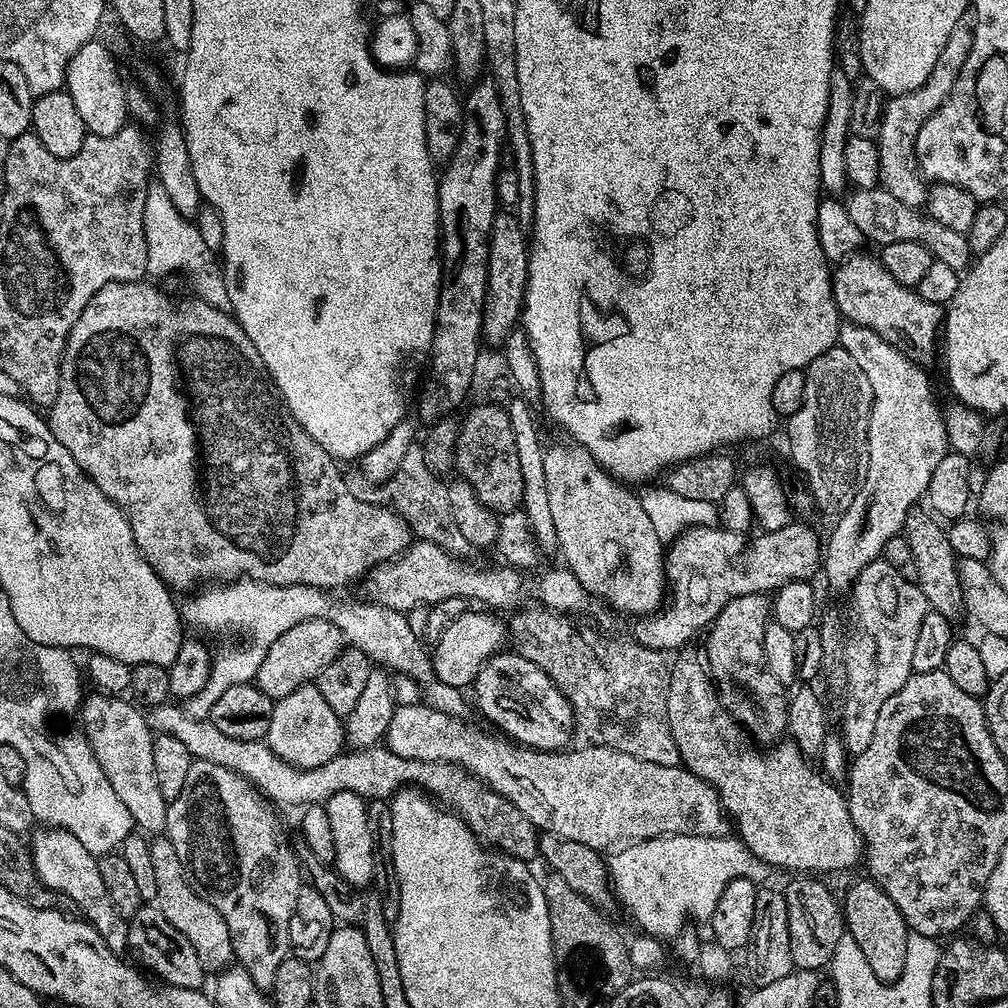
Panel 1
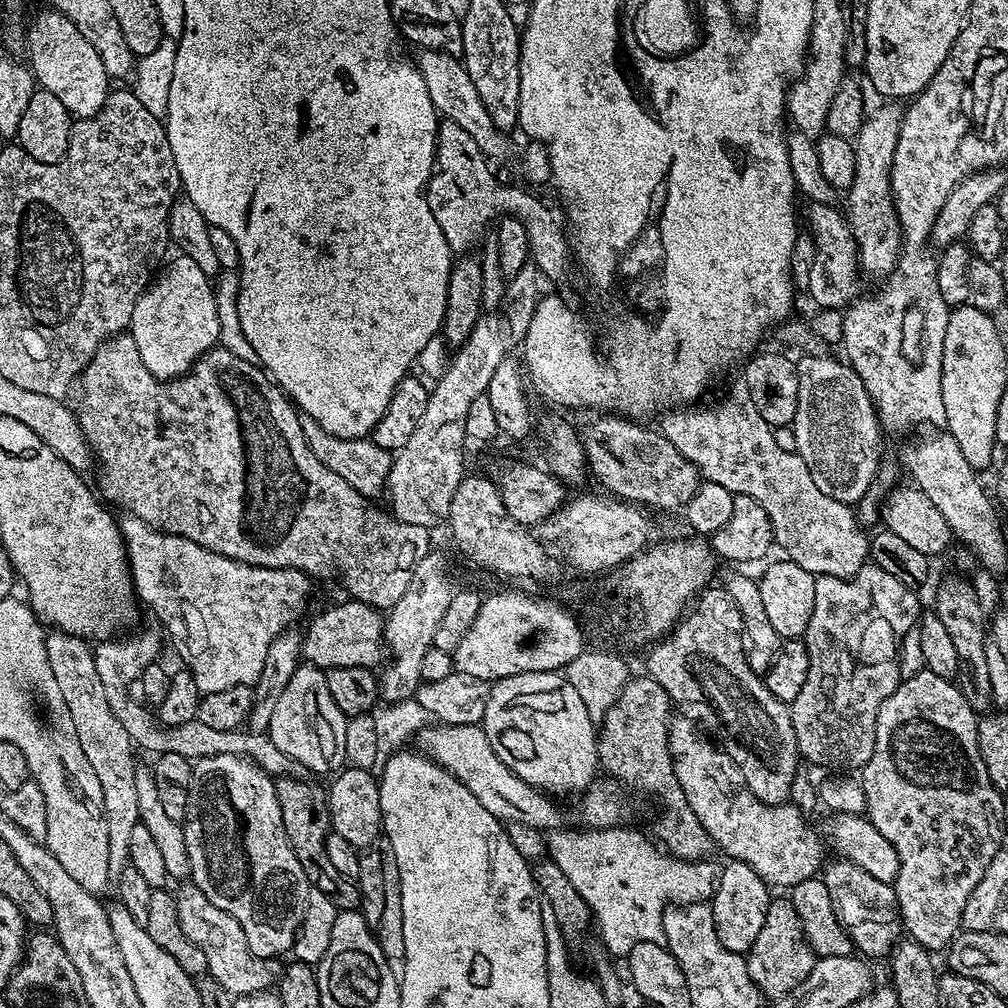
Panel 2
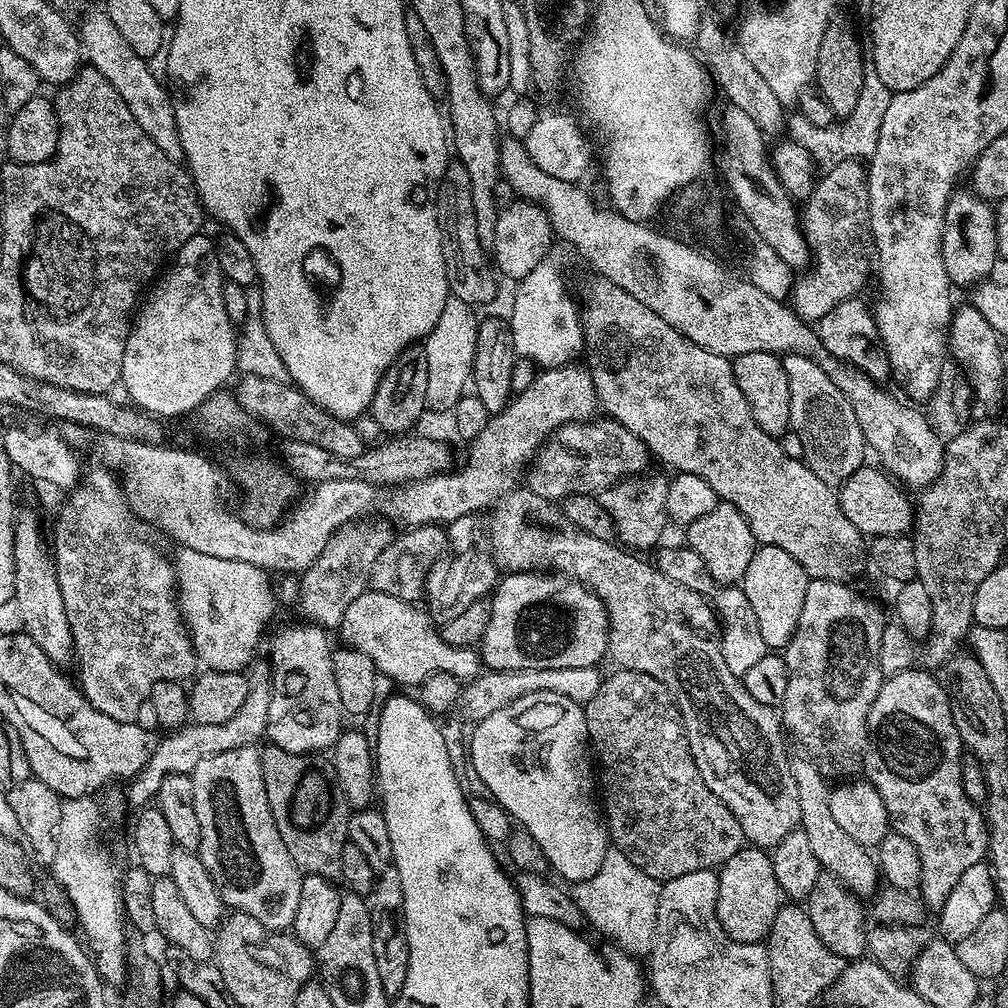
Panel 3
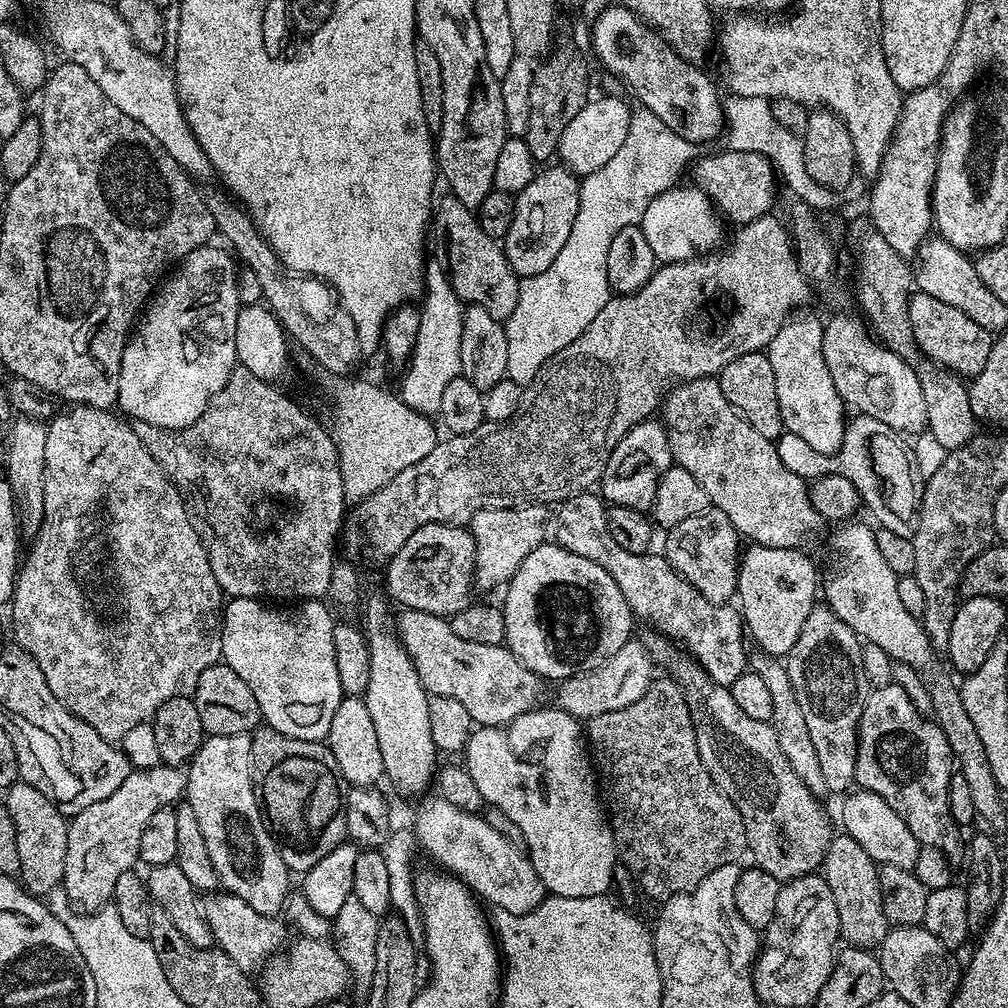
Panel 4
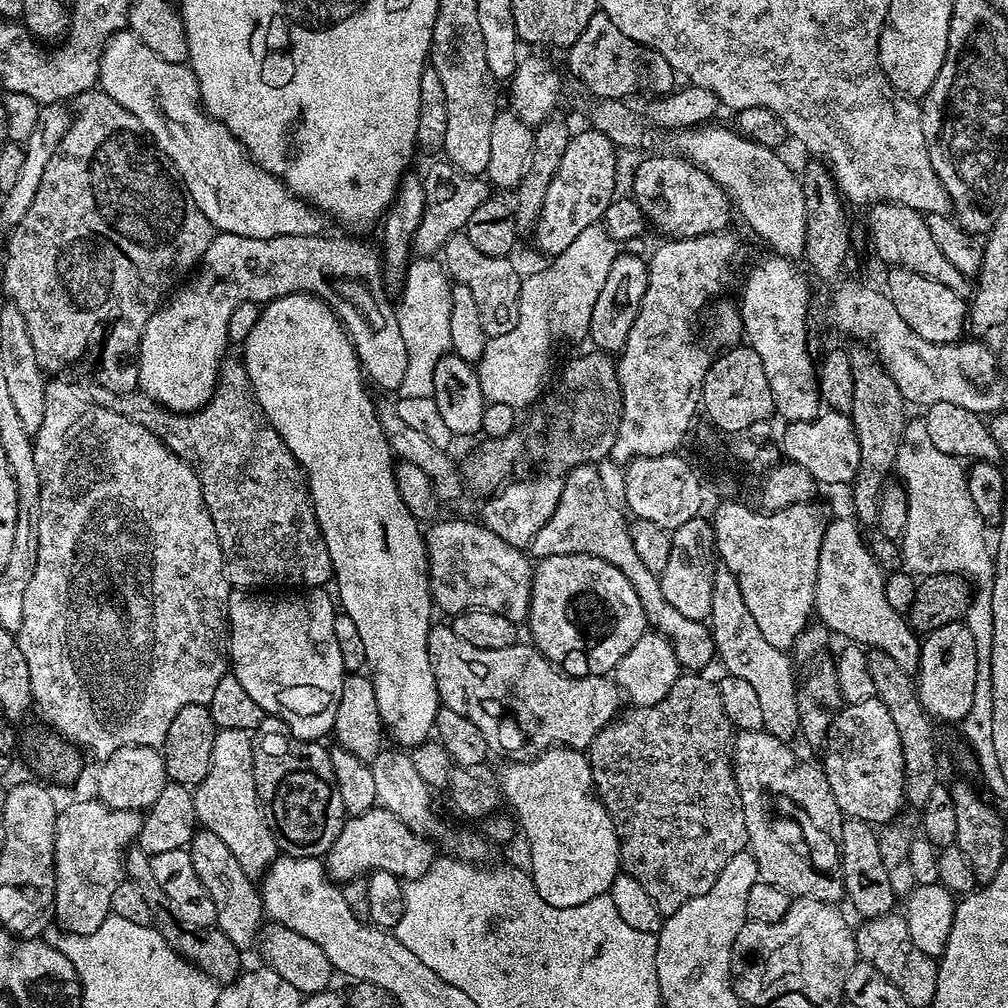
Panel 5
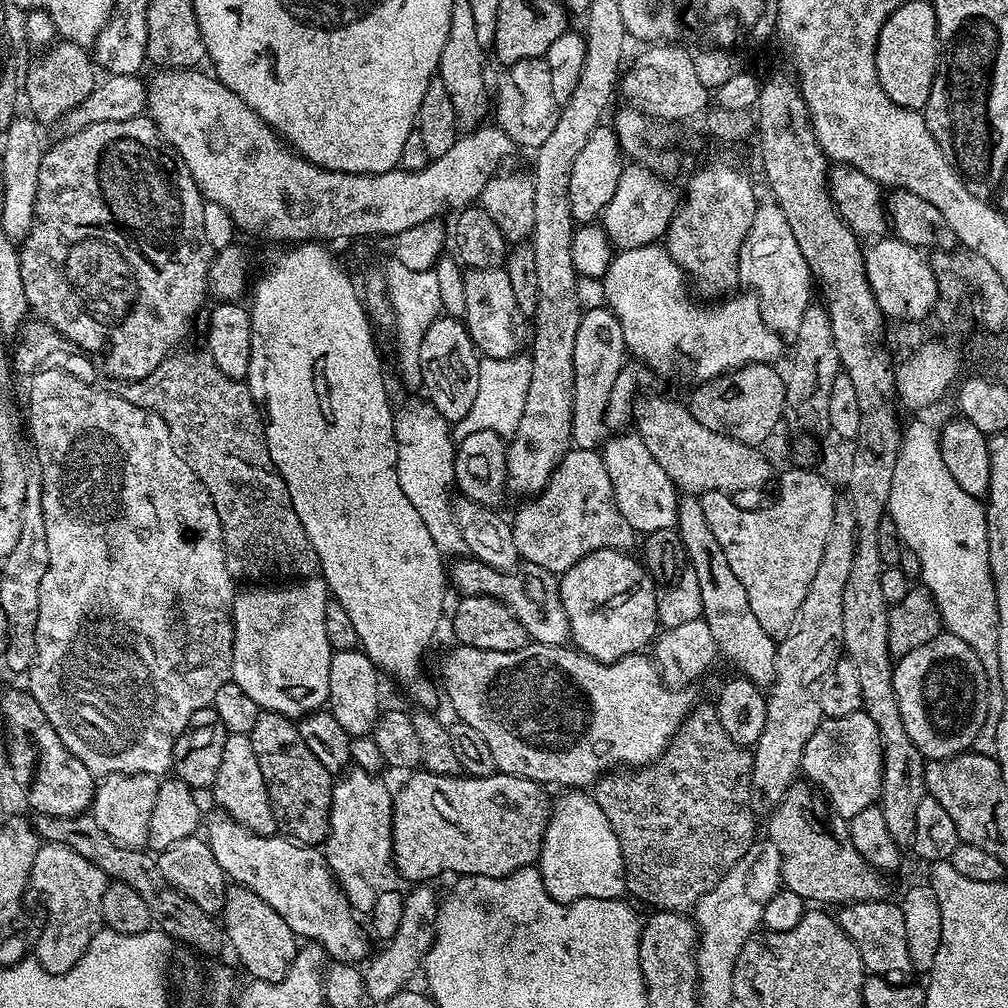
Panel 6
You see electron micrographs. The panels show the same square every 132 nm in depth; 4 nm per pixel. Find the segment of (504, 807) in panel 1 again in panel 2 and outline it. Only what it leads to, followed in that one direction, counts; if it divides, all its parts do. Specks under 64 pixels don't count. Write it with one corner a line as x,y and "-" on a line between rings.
159,627
156,628
144,628
137,636
125,635
123,638
101,640
94,648
98,678
102,678
102,686
106,689
106,702
110,702
110,710
114,710
114,718
118,718
118,722
122,722
122,726
126,726
126,734
130,734
133,745
137,749
145,748
146,751
152,752
151,754
161,752
182,754
187,760
193,762
218,754
245,756
247,760
258,765
263,772
273,778
303,777
306,769
297,760
291,760
286,754
282,754
282,750
278,750
278,746
274,746
274,742
267,734
251,730
237,730
235,732
214,730
211,726
202,726
199,722
179,724
176,728
166,728
158,726
153,717
153,721
148,717
147,711
149,709
133,693
128,691
128,687
130,682
140,678
143,671
151,663
161,659
160,636
162,637
162,632

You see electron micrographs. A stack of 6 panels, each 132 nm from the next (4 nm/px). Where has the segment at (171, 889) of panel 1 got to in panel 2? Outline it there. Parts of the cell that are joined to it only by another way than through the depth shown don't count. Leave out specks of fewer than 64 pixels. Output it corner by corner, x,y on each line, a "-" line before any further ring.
184,882
175,889
176,905
178,906
178,922
186,938
202,950
208,967
207,975
214,977
218,986
225,988
234,998
248,996
252,992
267,992
273,987
274,972
268,969
269,965
259,960
250,950
246,942
246,934
242,934
242,926
238,926
238,918
226,914
226,910
218,910
202,890
191,882

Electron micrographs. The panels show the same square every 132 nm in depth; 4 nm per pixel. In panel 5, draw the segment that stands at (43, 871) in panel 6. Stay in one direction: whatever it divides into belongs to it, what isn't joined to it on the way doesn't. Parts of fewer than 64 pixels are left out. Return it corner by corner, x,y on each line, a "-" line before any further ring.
99,799
80,800
77,804
68,804
59,809
56,814
56,837
54,838
54,870
56,871
56,906
54,909
55,923
60,923
62,927
72,936
85,936
94,930
98,930
98,926
102,926
104,919
110,915
112,907
110,906
110,898
114,895
114,890
118,887
121,880
125,879
124,870
124,853
133,847
134,841
140,835
141,813
131,812
130,810
112,810
106,805
101,804

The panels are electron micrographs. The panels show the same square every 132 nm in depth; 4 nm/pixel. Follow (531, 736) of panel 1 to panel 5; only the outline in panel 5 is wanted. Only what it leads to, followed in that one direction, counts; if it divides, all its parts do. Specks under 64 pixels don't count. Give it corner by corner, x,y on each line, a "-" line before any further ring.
551,746
538,756
531,758
520,758
515,762
508,762
504,768
504,773
498,779
499,791
502,793
503,799
508,800
508,804
513,808
515,819
518,821
518,828
524,831
524,836
528,839
528,856
532,859
532,868
530,867
530,875
534,886
538,890
538,894
546,902
550,902
550,906
558,906
565,908
566,906
582,906
582,902
590,902
590,898
598,898
605,895
609,891
608,887
616,880
616,875
621,875
620,866
620,843
616,837
614,830
614,822
610,818
610,814
604,808
604,803
596,794
596,788
592,784
592,771
590,770
590,762
587,755
578,748
566,748
563,746

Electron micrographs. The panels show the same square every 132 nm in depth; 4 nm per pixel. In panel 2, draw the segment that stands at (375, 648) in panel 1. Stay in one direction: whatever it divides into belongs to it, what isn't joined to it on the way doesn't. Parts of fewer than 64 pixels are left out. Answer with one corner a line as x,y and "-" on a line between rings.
121,515
118,523
124,539
124,552
128,556
128,569
132,571
132,586
139,603
156,612
163,631
172,636
224,636
224,640
204,640
188,648
186,668
192,673
200,693
230,690
230,686
243,684
255,685
258,674
262,674
262,666
266,666
266,652
270,644
291,629
296,624
295,620
303,614
313,581
296,568
250,566
246,562
214,554
198,546
198,542
190,542
190,538
160,532
137,516

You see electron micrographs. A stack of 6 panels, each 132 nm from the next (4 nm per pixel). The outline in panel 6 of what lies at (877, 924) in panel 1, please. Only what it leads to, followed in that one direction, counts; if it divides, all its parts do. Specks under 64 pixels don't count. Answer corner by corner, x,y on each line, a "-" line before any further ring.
684,494
679,497
675,529
682,538
682,546
686,546
689,565
698,574
704,611
702,618
706,626
710,626
717,653
723,659
725,656
736,667
735,671
750,682
761,686
772,685
776,673
777,641
773,633
762,630
758,618
754,618
750,598
746,598
746,586
742,586
734,570
730,570
730,562
726,562
726,554
722,554
722,546
718,546
718,538
714,538
714,530
710,530
706,523
699,495

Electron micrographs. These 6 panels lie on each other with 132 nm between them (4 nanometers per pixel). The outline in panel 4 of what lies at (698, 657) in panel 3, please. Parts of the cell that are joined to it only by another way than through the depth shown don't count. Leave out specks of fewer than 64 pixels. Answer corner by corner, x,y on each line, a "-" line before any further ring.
653,634
647,637
646,647
652,655
653,661
664,668
668,668
667,675
675,680
682,694
686,698
686,706
692,715
698,754
710,774
710,778
718,786
718,790
742,814
742,822
746,826
748,835
748,852
753,856
755,867
766,870
766,874
774,874
774,878
787,882
799,876
813,875
823,865
824,855
830,846
834,829
828,821
828,812
820,805
821,801
805,786
802,778
794,774
794,766
782,754
778,746
778,738
774,734
771,723
767,720
749,718
734,702
731,687
724,687
706,672
698,661
688,652
681,650
666,635

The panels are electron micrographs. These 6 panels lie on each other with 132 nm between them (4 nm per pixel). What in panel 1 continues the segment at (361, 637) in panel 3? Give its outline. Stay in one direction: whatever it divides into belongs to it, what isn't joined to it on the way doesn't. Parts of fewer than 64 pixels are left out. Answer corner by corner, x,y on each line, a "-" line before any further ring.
314,618
298,622
298,626
290,626
290,630
286,630
286,634
282,634
282,638
278,638
274,646
270,646
266,658
262,658
262,666
254,683
273,702
281,700
286,698
286,694
294,694
294,690
298,690
303,684
313,683
320,672
326,670
326,666
330,666
330,662
334,662
334,658
338,658
338,654
344,651
345,647
346,641
338,626
328,620

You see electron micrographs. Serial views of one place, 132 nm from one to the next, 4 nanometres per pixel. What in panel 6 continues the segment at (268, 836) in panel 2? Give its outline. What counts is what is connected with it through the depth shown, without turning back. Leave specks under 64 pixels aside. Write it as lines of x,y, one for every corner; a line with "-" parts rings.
228,735
223,747
222,764
218,767
210,795
216,799
215,807
230,818
234,818
234,822
238,822
243,828
249,828
251,832
263,836
277,835
276,815
270,806
266,782
262,778
262,766
258,766
251,735

